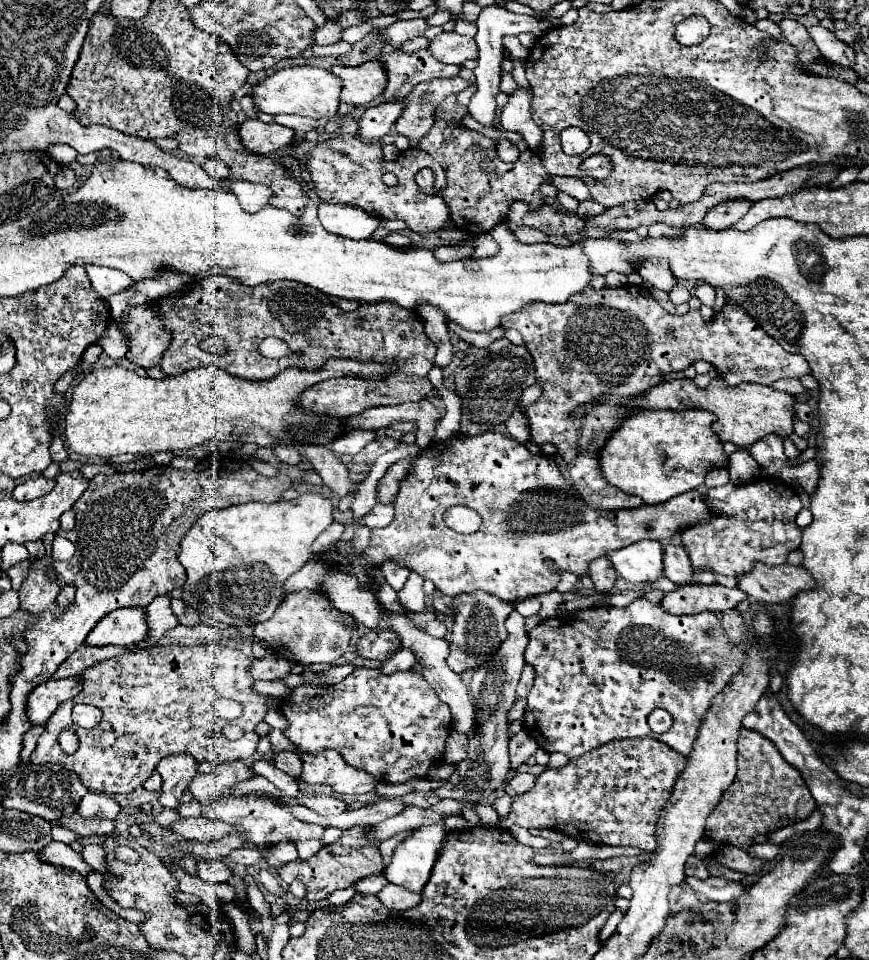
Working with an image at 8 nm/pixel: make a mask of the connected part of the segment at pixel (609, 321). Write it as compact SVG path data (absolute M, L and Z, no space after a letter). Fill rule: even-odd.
M624 285L618 289L604 287L602 291L594 291L592 287L588 287L586 293L570 297L566 305L534 305L534 309L526 309L526 313L512 313L510 317L506 317L506 321L502 321L502 327L522 333L526 349L534 357L536 377L544 387L542 397L526 409L532 441L536 445L554 443L558 447L558 453L568 461L568 471L578 495L586 505L594 509L636 509L642 505L642 499L622 493L602 481L602 475L598 473L596 453L610 437L614 427L618 427L618 423L628 415L622 405L630 397L658 385L662 373L682 371L698 359L710 361L718 369L720 377L726 379L730 385L738 385L742 381L772 385L774 381L784 377L802 377L810 373L810 367L802 355L786 353L782 345L778 345L778 341L774 341L770 335L762 333L756 321L750 321L750 317L746 317L742 309L734 309L734 305L724 305L724 309L716 313L710 323L702 321L700 311L688 311L686 315L678 317L662 309L660 303L650 297L650 291L644 285ZM668 327L674 327L674 339L666 335ZM560 365L566 365L572 371L562 373ZM582 403L590 405L588 417L582 421L572 421L568 417L570 411L574 411Z

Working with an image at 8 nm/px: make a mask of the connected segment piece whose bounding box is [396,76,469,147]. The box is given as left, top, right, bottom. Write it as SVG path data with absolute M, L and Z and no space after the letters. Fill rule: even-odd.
M460 76L446 79L434 79L420 83L406 97L406 109L396 121L396 131L410 139L410 145L416 147L418 139L428 133L432 121L426 121L426 115L432 115L434 109L442 103L446 95L456 95L464 91L469 83Z

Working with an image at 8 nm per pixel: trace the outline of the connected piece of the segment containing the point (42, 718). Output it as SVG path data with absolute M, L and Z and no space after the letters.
M78 677L50 679L50 681L38 685L34 689L34 693L30 695L30 705L28 705L32 725L46 723L50 719L50 715L54 713L54 709L58 709L60 703L78 695L80 689L82 689L82 685L80 685Z

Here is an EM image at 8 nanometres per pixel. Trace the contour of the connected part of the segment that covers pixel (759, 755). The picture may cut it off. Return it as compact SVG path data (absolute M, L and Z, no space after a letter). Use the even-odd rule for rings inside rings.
M742 729L738 737L738 773L728 793L722 795L720 803L708 815L706 837L718 847L736 845L746 849L752 845L752 837L758 833L768 833L786 817L786 821L802 821L810 817L816 801L810 795L802 775L782 759L772 741L760 733Z

